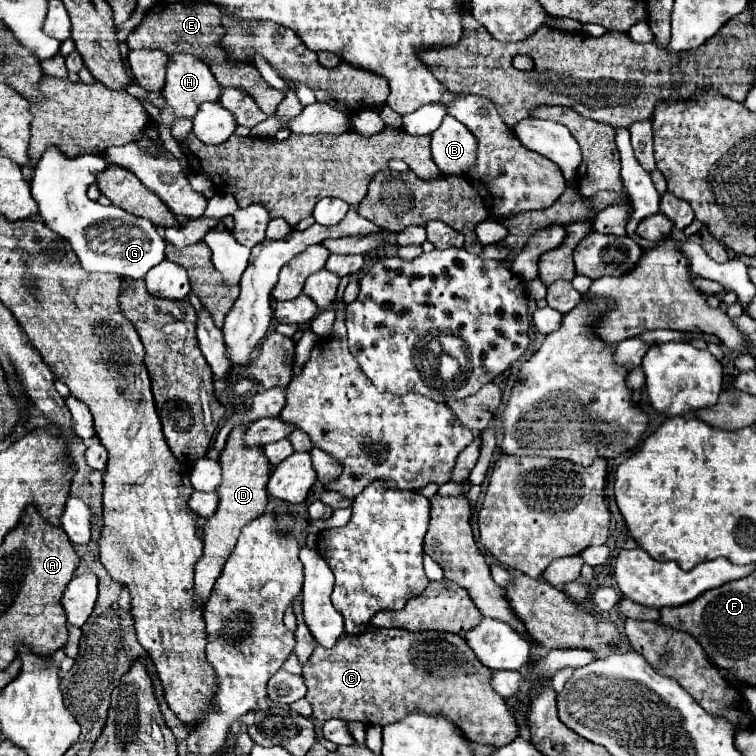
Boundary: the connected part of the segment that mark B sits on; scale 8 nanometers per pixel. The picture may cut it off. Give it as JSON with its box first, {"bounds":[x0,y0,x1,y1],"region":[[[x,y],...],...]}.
{"bounds":[431,115,477,175],"region":[[[445,115],[439,129],[431,135],[433,161],[437,163],[443,175],[463,175],[475,165],[475,143],[477,139],[463,123],[459,123],[451,115]]]}

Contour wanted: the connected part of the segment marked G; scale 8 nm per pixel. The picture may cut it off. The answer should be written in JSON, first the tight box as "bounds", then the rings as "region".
{"bounds":[31,147,165,279],"region":[[[49,147],[33,169],[31,193],[45,225],[71,243],[85,271],[115,273],[131,279],[145,277],[151,267],[165,259],[165,241],[157,227],[149,219],[135,217],[115,205],[103,207],[87,197],[87,189],[96,182],[96,174],[107,167],[101,155],[71,159],[61,153],[57,147]]]}

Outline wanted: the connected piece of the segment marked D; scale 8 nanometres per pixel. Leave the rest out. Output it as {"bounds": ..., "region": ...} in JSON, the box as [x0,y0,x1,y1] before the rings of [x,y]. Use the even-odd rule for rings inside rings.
{"bounds":[195,425,271,603],"region":[[[237,425],[229,433],[227,445],[221,451],[221,467],[223,467],[223,485],[217,489],[219,495],[219,509],[217,513],[205,521],[203,527],[203,539],[205,539],[205,555],[195,567],[195,593],[205,603],[217,577],[223,571],[225,561],[229,559],[233,547],[237,545],[241,527],[249,521],[257,519],[265,513],[267,507],[267,481],[271,477],[271,465],[263,453],[263,447],[249,447],[243,443],[247,425]]]}

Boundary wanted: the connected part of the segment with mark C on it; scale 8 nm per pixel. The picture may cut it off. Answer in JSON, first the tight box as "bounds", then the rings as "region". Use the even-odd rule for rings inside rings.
{"bounds":[303,629,519,747],"region":[[[373,629],[357,637],[341,635],[333,649],[321,649],[319,645],[315,647],[313,655],[303,667],[303,679],[307,683],[307,701],[311,703],[313,717],[317,721],[329,721],[337,717],[383,727],[403,719],[411,711],[425,711],[447,715],[463,729],[469,741],[481,745],[503,747],[519,735],[519,727],[515,717],[507,711],[505,699],[491,687],[491,671],[477,661],[465,639],[455,633],[443,633],[437,641],[421,639],[417,633],[405,629]]]}

